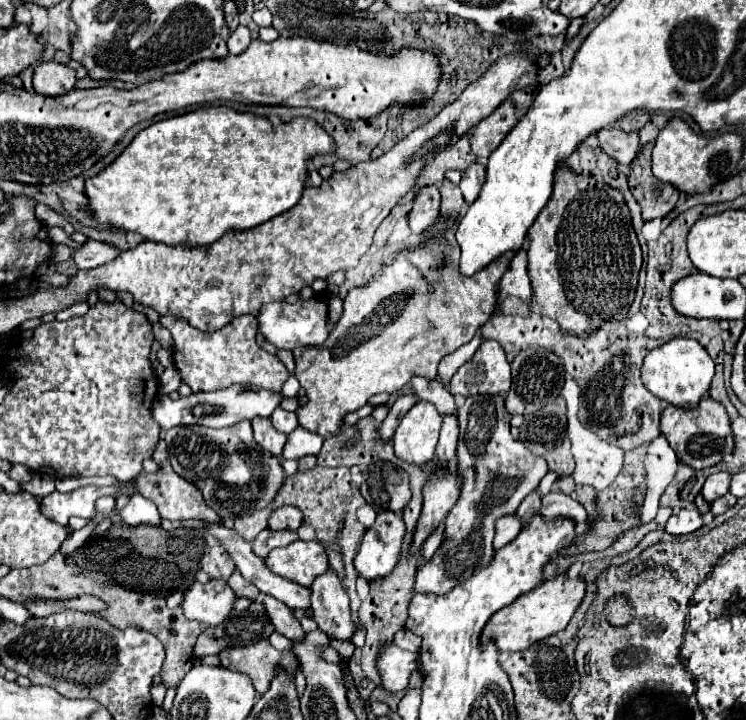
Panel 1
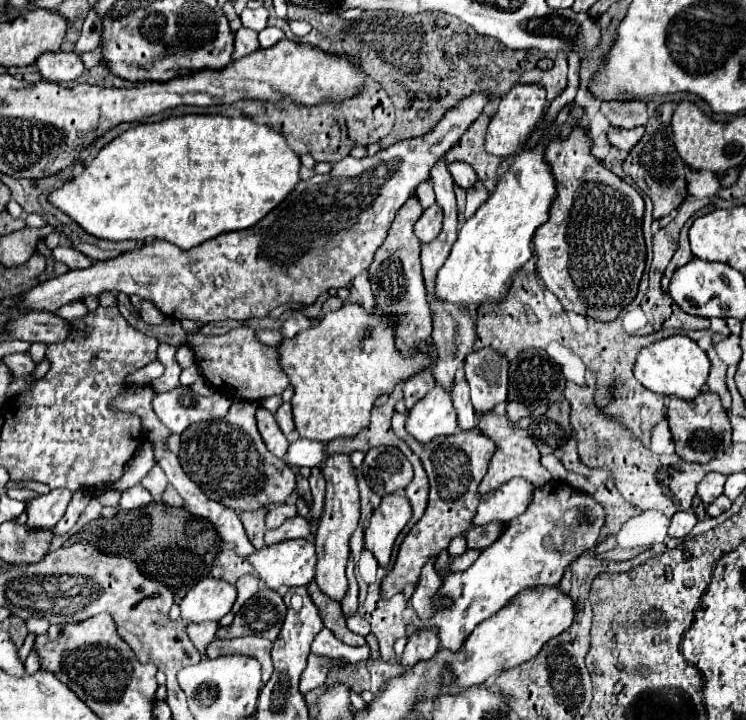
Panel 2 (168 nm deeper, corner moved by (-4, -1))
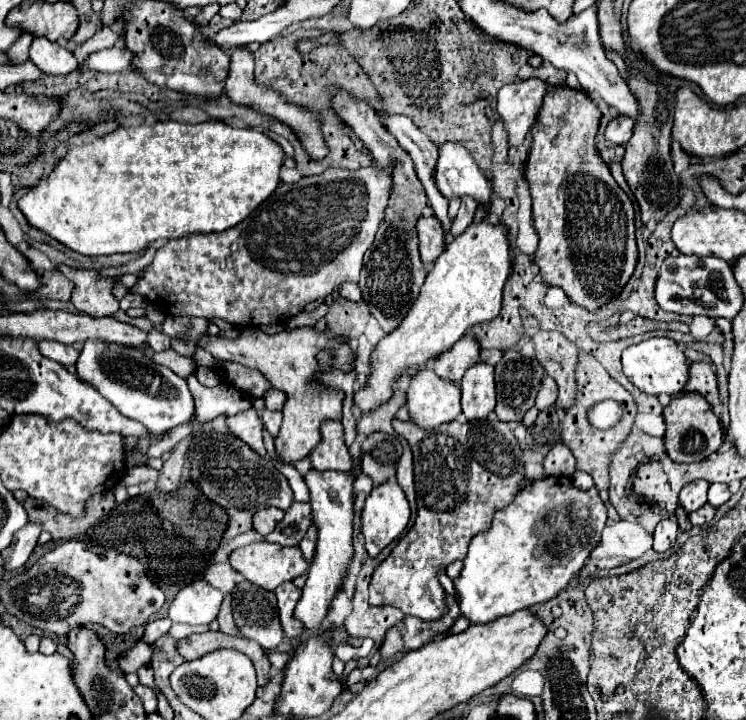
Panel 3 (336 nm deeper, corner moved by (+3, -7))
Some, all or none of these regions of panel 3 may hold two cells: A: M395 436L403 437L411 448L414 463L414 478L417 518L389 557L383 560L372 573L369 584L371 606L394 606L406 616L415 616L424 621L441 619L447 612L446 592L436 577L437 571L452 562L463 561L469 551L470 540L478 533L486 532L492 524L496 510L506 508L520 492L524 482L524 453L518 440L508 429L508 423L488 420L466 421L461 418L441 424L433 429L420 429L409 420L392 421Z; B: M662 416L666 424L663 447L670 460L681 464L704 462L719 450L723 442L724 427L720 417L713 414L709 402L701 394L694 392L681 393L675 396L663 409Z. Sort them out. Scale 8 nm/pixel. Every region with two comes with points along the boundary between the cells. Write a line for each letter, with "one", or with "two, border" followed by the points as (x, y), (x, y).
A: one
B: one

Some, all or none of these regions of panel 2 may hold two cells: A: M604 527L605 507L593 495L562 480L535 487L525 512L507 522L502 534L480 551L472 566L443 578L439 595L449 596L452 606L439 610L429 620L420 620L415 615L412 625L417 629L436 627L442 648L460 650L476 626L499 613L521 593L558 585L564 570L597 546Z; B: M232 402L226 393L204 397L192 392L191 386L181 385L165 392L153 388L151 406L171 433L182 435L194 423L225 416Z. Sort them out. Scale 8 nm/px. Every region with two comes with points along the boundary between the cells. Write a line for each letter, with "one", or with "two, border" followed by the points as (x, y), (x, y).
A: one
B: one

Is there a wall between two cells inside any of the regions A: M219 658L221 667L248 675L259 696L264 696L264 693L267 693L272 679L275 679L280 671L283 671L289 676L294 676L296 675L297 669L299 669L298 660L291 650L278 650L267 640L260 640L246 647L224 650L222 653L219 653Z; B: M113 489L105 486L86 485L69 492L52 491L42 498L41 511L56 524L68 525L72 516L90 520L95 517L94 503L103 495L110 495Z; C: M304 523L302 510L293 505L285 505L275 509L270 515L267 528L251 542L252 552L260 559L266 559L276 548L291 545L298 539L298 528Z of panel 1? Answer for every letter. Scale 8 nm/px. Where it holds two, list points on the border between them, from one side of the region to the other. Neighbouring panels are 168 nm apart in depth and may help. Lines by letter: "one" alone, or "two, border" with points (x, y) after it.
A: one
B: one
C: two, border (267, 528), (276, 531), (286, 529), (295, 532)

